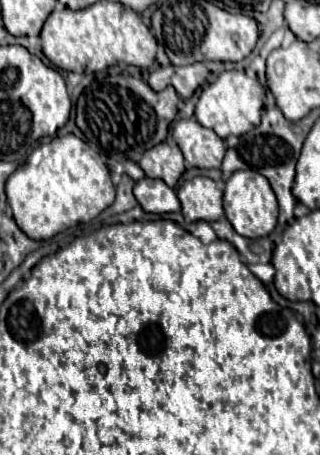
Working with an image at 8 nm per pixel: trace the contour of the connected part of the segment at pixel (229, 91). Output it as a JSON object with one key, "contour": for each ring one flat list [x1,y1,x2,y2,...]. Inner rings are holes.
{"contour":[[223,71,215,83,201,91,195,107,195,117,203,127,213,129,221,139,229,135,243,135,261,123,263,97,265,91,257,77,249,77,245,71]]}

